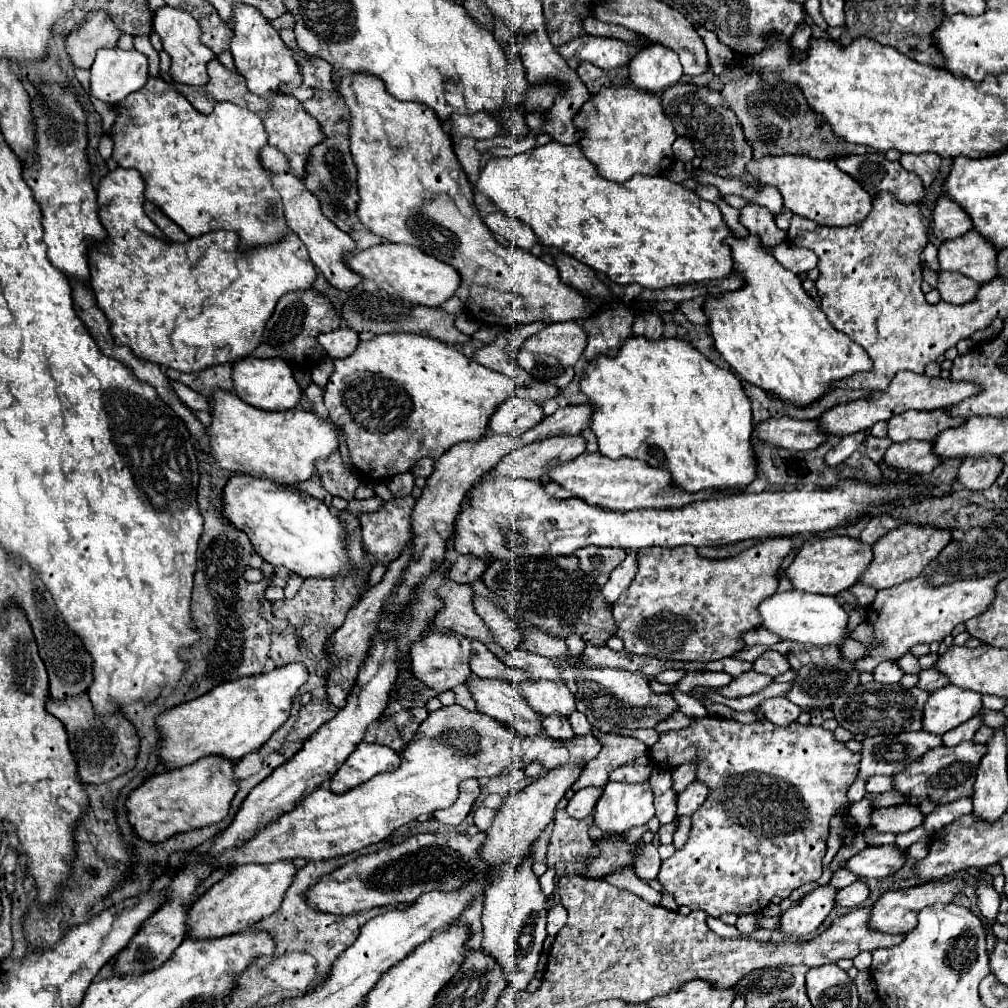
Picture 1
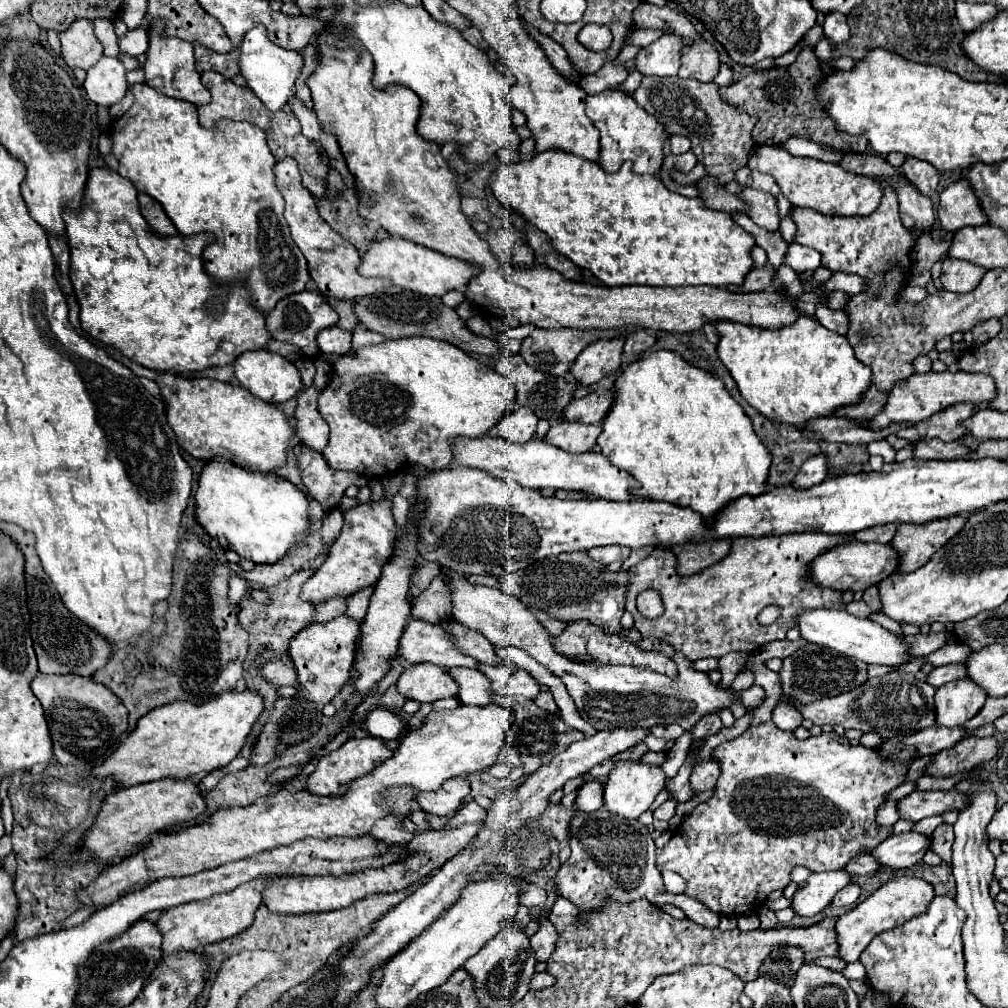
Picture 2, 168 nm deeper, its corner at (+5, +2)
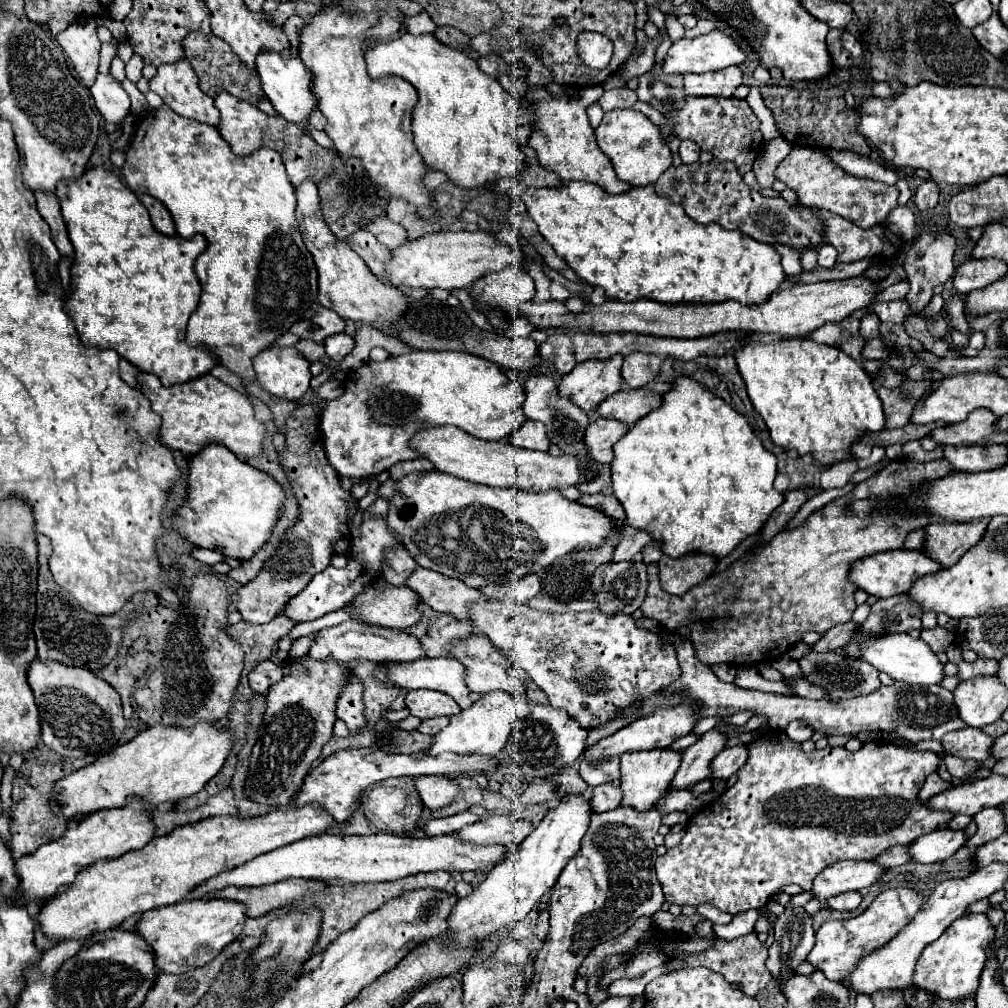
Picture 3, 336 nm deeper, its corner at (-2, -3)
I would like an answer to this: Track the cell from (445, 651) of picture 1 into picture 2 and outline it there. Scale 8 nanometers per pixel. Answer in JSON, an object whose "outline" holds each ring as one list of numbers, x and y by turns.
{"outline":[[417,664,407,668,399,678,397,688,399,694,407,700,429,704,441,698,457,696,457,684,453,682,453,678,445,676,445,668,433,664]]}

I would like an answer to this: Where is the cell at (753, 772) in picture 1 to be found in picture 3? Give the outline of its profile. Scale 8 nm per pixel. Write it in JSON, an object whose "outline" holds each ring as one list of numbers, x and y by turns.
{"outline":[[784,731,760,735,748,743,748,759,736,773,736,783,718,799,698,809,690,817,682,841,656,859,654,869,666,901,694,907,708,903,730,915,762,909,786,885,796,883,804,891,810,891,812,879,832,863,848,859,872,861,888,847,912,843,916,837,952,819,952,813,928,811,916,799,926,777,938,765,938,755,930,751,904,749,884,739,868,741,856,753,850,753,846,747,826,747,806,753]]}

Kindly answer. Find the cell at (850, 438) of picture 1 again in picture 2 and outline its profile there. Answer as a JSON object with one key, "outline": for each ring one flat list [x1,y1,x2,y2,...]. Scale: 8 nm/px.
{"outline":[[823,454,811,456,797,472,797,476,793,478,791,486,793,488,811,488,819,482,823,482,827,478,827,458]]}

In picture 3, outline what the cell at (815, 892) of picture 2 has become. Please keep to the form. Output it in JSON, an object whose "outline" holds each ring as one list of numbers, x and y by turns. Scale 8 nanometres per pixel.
{"outline":[[840,861,826,867,812,883,812,897,820,901,822,909,828,909,828,899,846,891,860,891,876,883,886,869,880,869,874,861]]}

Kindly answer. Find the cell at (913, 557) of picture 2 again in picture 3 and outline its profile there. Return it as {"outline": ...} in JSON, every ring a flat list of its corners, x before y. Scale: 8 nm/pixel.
{"outline":[[988,519,968,523,930,523,926,527,926,541,922,551,942,567,952,567,968,551,968,547,974,547,980,541,986,525]]}

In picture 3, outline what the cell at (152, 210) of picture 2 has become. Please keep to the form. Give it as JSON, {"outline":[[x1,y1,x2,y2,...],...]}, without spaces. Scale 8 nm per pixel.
{"outline":[[140,195,140,201,144,203,144,207,148,209,150,213,150,219,152,219,152,225,164,233,164,235,176,235,176,227,174,227,174,221,172,221,172,215,168,213,168,209,154,197,148,197,148,195]]}

